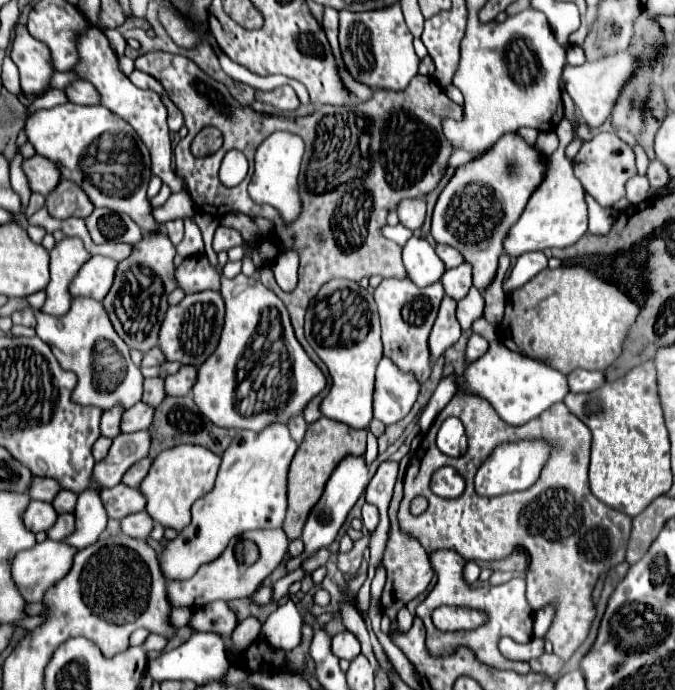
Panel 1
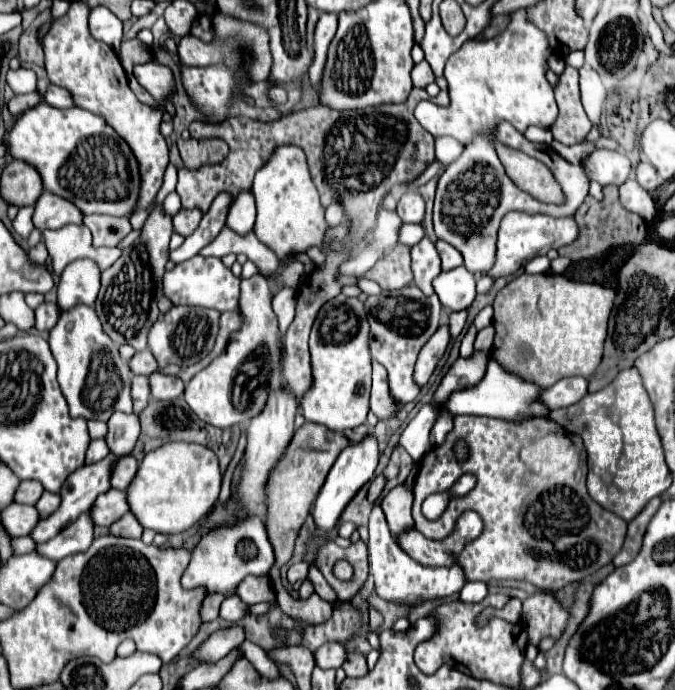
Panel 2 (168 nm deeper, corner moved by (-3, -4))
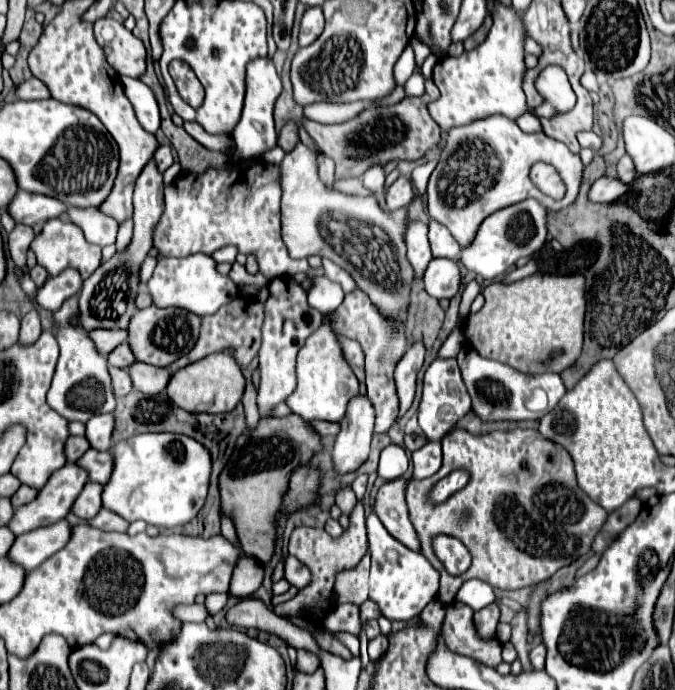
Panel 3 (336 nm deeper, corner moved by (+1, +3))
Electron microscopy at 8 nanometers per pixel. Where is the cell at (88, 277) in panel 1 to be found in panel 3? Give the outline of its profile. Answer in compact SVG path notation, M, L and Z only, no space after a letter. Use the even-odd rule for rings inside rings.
M66 268L62 274L46 280L46 284L38 290L36 300L42 308L56 312L66 298L80 294L82 284L84 284L84 280L82 280L80 272L74 268Z

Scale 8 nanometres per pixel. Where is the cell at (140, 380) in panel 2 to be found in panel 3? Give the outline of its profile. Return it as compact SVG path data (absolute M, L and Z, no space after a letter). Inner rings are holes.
M110 368L110 376L112 376L112 386L114 386L114 394L116 396L126 396L132 390L132 380L128 370L124 368Z

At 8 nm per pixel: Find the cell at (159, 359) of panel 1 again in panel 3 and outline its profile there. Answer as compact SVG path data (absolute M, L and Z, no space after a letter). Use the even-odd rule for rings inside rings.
M124 342L124 344L120 344L114 352L110 352L108 362L110 362L110 366L130 368L130 366L136 362L136 356L134 356L134 352L132 352L130 344L128 344L128 342Z

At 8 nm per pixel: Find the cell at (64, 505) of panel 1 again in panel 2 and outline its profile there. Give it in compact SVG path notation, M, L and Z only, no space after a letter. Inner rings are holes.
M44 491L42 493L42 497L38 499L38 503L34 505L36 509L38 509L38 513L40 513L40 517L44 519L44 517L48 517L48 515L52 515L56 509L58 509L58 505L60 505L60 495L56 495L56 493L48 493L48 491Z

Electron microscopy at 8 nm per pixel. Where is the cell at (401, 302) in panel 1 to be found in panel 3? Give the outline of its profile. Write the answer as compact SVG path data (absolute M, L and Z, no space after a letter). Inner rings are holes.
M354 290L346 294L344 302L334 310L334 328L338 334L358 340L362 344L364 356L366 356L366 388L368 388L368 400L376 408L376 428L374 432L388 432L388 428L398 418L398 394L396 394L396 382L394 382L394 368L404 356L408 348L408 334L406 334L406 318L404 314L398 314L394 318L382 314L372 302L370 296L362 290Z

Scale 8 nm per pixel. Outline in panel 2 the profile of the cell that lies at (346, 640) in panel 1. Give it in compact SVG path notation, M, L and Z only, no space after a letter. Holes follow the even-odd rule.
M336 641L326 643L314 651L314 661L316 667L320 669L338 669L344 663L344 657L346 657L346 649L342 643Z

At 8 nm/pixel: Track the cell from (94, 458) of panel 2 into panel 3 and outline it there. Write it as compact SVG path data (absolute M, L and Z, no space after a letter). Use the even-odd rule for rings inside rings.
M70 436L66 442L66 456L68 462L76 462L82 458L82 454L90 448L90 442L84 436Z

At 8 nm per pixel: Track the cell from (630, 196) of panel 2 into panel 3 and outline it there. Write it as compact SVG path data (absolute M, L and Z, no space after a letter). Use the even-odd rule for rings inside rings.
M600 178L590 188L590 200L592 202L614 202L620 200L630 190L630 184L624 184L618 178Z

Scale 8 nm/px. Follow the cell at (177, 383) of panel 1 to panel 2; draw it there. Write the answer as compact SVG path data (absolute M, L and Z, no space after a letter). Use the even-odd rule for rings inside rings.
M154 371L150 377L150 395L154 399L164 399L164 401L170 401L170 399L176 399L184 393L184 383L178 379L178 377L172 377L172 375L162 375L160 371Z

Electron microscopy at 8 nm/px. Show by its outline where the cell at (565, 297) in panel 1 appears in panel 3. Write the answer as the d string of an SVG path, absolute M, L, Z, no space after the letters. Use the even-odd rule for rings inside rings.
M536 272L518 282L502 284L494 282L482 290L486 304L478 314L470 314L468 326L464 326L466 344L476 348L484 358L512 366L524 374L564 372L582 354L584 344L584 318L586 318L586 278L580 274L552 276Z

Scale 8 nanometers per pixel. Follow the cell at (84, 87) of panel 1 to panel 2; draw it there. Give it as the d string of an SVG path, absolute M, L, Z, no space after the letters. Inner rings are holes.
M50 85L44 93L44 103L52 105L52 107L60 107L60 109L68 109L68 107L74 107L74 101L72 101L72 95L66 93L66 89L58 89L58 85Z

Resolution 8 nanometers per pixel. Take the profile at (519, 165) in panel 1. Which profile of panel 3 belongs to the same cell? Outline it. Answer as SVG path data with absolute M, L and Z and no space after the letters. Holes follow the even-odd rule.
M492 114L492 116L486 116L486 118L480 118L480 120L474 120L466 126L458 126L458 128L452 128L446 136L446 148L442 150L440 154L440 162L436 166L436 170L432 172L430 180L428 180L428 212L430 212L430 218L440 222L442 226L446 226L450 230L450 234L454 236L454 240L460 244L460 246L470 246L476 238L476 232L480 228L480 224L490 216L494 214L496 210L502 210L504 206L512 206L516 202L522 202L526 198L534 198L538 200L546 210L562 210L566 206L570 206L576 196L578 196L578 190L580 190L580 184L582 184L582 172L584 172L584 164L580 160L578 154L572 154L566 146L562 146L562 142L558 140L552 140L548 138L546 134L526 134L518 128L518 124L502 114ZM534 162L550 162L558 172L560 176L564 178L564 184L566 184L566 196L562 202L556 202L552 200L550 196L544 196L528 178L528 172L530 172L530 166Z

